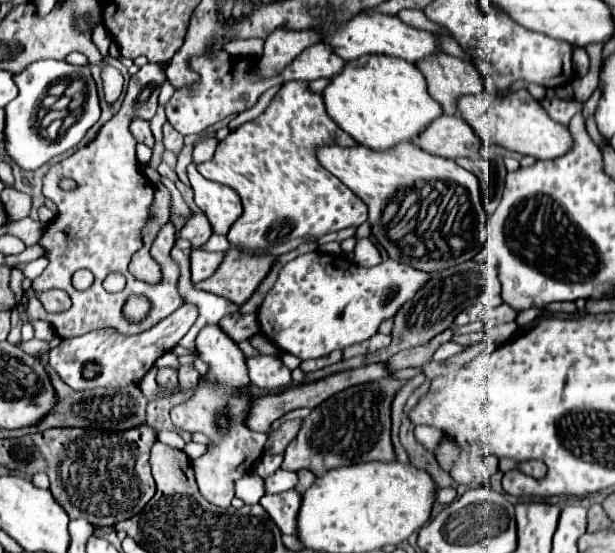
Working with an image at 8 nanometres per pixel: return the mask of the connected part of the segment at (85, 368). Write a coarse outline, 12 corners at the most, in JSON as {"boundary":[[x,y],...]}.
{"boundary":[[181,305],[145,333],[99,329],[49,351],[75,391],[137,385],[197,319]]}

